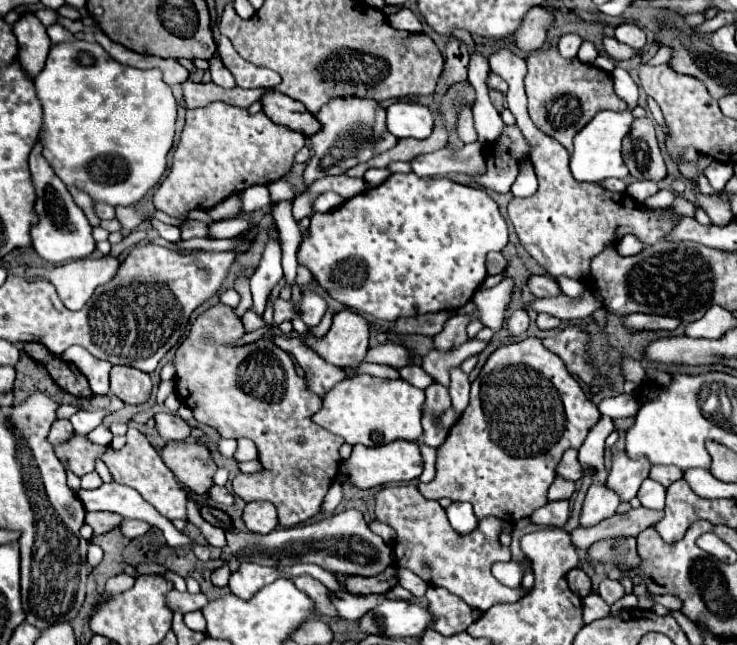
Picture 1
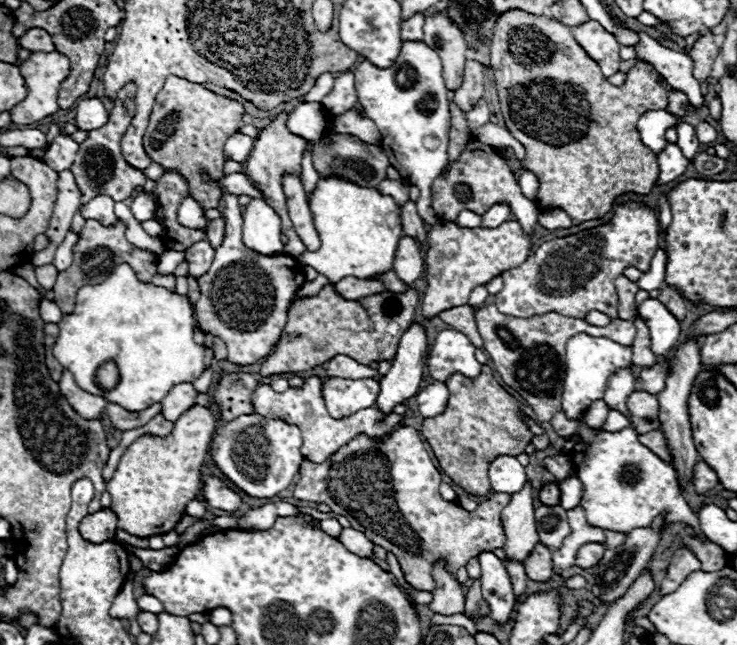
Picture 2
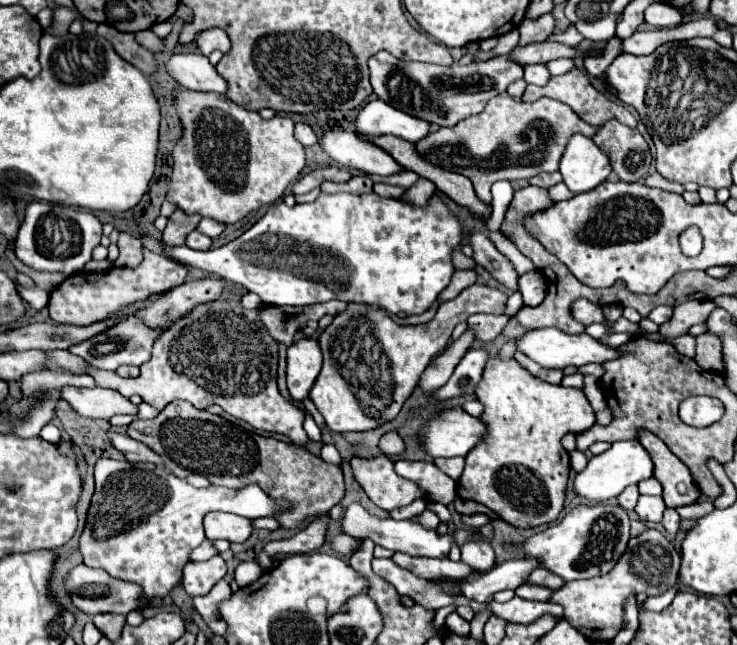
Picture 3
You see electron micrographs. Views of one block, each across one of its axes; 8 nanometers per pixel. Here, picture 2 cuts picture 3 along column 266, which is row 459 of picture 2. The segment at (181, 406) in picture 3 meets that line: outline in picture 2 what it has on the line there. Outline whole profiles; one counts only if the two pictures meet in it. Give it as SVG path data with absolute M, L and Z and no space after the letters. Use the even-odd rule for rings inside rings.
M486 364L474 380L460 374L452 374L448 392L450 398L446 412L436 418L426 418L422 422L420 432L430 444L440 464L440 470L448 474L458 488L474 496L486 496L490 492L490 462L500 454L522 454L534 434L518 418L518 402L496 382L492 368Z

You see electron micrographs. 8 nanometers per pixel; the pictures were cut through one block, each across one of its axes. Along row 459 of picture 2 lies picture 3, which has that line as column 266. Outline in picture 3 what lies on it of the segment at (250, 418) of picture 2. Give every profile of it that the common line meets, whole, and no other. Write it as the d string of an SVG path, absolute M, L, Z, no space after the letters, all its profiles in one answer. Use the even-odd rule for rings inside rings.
M320 194L312 204L294 204L290 208L284 202L278 202L270 206L250 230L220 248L198 252L188 246L168 246L162 240L160 244L164 256L170 260L202 268L226 282L242 284L258 294L264 304L308 306L336 298L342 302L384 306L392 314L422 314L450 282L454 272L450 254L460 244L460 232L458 220L438 196L432 196L426 208L416 208L402 200L378 198L376 194Z

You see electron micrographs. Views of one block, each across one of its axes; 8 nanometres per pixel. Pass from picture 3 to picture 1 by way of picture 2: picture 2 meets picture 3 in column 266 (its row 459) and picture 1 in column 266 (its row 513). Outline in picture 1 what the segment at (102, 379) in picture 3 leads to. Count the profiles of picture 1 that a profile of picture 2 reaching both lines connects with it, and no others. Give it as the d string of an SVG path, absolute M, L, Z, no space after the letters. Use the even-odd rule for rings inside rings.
M218 302L200 314L192 324L188 338L176 348L172 358L176 368L176 394L180 402L194 412L194 418L200 424L216 428L222 438L250 438L258 446L258 458L268 476L262 476L262 472L236 476L232 482L234 494L244 502L272 502L278 510L280 526L296 526L320 512L320 504L338 474L338 450L344 444L344 438L312 422L312 414L322 408L322 398L306 390L306 380L296 374L290 354L278 348L270 334L256 342L238 346L236 342L244 334L244 324L232 306Z

